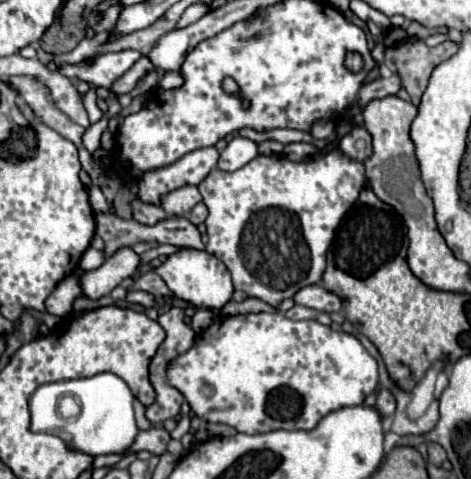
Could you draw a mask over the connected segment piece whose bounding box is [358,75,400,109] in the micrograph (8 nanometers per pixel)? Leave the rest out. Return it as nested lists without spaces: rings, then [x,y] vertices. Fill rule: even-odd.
[[[390,75],[390,77],[380,77],[372,83],[366,83],[362,87],[362,91],[358,93],[358,107],[364,109],[366,103],[374,101],[374,99],[382,99],[388,95],[394,95],[400,89],[400,77],[398,75]]]

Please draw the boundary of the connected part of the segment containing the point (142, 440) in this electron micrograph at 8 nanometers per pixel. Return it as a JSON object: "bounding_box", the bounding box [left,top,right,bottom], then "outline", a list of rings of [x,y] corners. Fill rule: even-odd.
{"bounding_box":[130,427,170,455],"outline":[[[152,427],[150,431],[140,431],[136,435],[136,441],[130,447],[130,453],[138,453],[142,449],[154,453],[154,455],[162,455],[166,451],[166,445],[170,441],[170,433],[164,427]]]}

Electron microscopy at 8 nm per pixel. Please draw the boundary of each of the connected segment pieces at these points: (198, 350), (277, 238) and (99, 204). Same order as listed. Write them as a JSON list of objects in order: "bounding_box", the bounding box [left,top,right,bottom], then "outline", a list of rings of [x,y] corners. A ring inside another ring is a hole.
[{"bounding_box":[168,313,378,433],"outline":[[[248,313],[248,315],[236,315],[236,317],[220,317],[206,331],[198,333],[192,349],[170,363],[170,367],[168,367],[168,383],[172,387],[176,387],[186,397],[186,401],[192,407],[192,411],[202,421],[224,423],[224,425],[230,425],[230,427],[242,431],[242,433],[268,433],[268,431],[278,431],[278,429],[286,429],[286,431],[304,429],[304,431],[310,431],[330,411],[340,409],[340,407],[348,407],[348,405],[364,403],[366,395],[370,395],[376,389],[376,385],[378,385],[378,365],[376,365],[376,359],[350,333],[334,331],[334,329],[330,329],[330,327],[318,323],[318,321],[292,321],[292,319],[286,319],[284,313]]]},{"bounding_box":[198,149,364,305],"outline":[[[336,149],[304,163],[294,163],[284,155],[258,155],[246,167],[232,173],[218,171],[218,167],[214,167],[198,185],[208,207],[206,251],[228,267],[234,289],[248,293],[248,297],[278,305],[282,299],[292,297],[298,289],[322,279],[334,231],[342,215],[346,215],[346,211],[358,199],[358,193],[364,185],[364,165],[348,159]]]},{"bounding_box":[88,187,108,213],"outline":[[[90,187],[88,193],[90,193],[90,205],[92,205],[92,209],[94,209],[96,213],[108,209],[108,201],[106,201],[106,197],[102,195],[100,187]]]}]

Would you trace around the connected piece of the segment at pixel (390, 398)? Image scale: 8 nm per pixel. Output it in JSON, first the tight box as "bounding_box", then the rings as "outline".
{"bounding_box":[376,389,396,417],"outline":[[[380,389],[376,409],[382,413],[382,417],[388,417],[388,415],[392,415],[396,411],[396,399],[388,389]]]}

